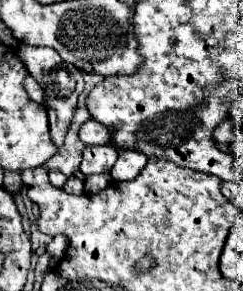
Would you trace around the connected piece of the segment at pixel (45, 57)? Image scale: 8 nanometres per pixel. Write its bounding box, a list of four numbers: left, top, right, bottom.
[17,45,83,147]

